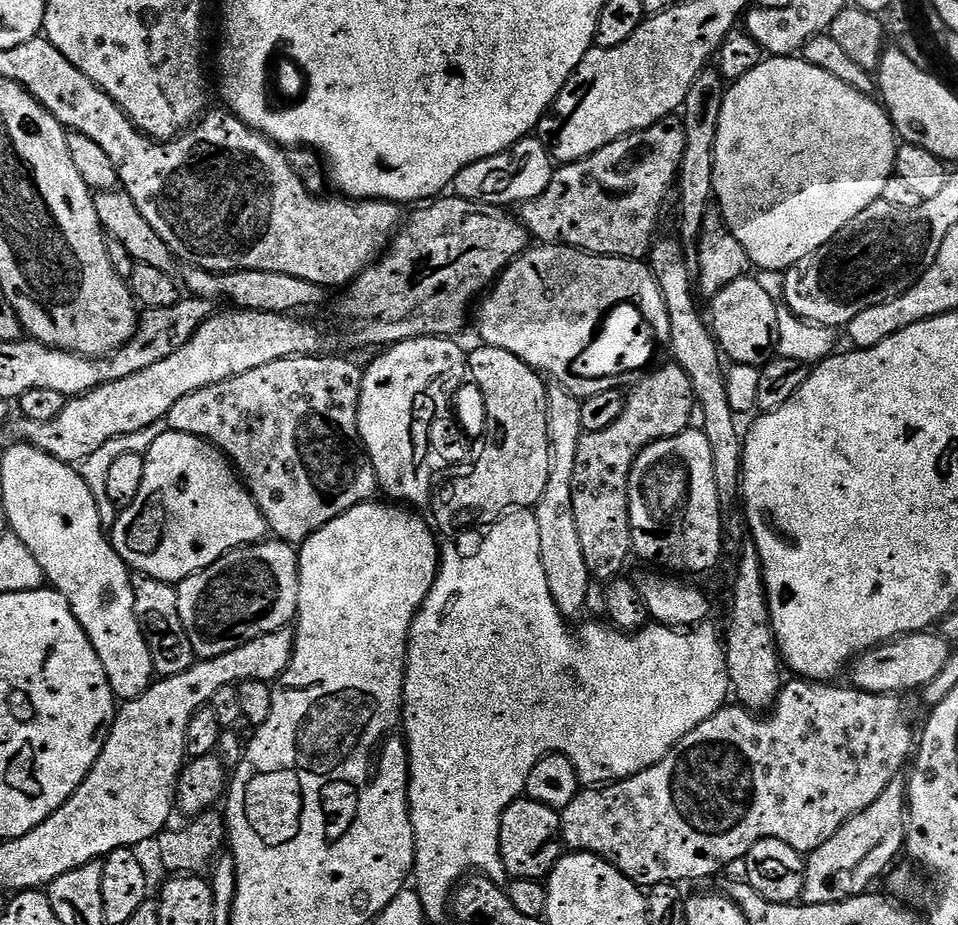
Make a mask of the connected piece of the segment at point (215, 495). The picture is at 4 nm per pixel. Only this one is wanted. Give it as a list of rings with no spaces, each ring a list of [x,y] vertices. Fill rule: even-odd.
[[[169,430],[166,434],[162,434],[162,438],[158,438],[154,442],[154,446],[150,446],[150,450],[144,456],[144,461],[146,462],[146,478],[142,478],[142,490],[138,490],[138,498],[134,498],[134,502],[130,502],[130,506],[117,515],[115,526],[110,530],[113,548],[123,558],[129,569],[132,569],[135,573],[175,586],[186,577],[202,571],[214,562],[218,562],[218,558],[222,558],[235,548],[242,548],[245,544],[258,544],[269,535],[268,524],[264,520],[262,510],[258,510],[254,498],[244,487],[244,481],[240,479],[228,457],[215,444],[209,444],[207,440],[199,440],[199,438],[190,434]]]

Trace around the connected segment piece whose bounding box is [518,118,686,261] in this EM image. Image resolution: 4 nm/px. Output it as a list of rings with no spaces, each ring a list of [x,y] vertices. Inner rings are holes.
[[[679,119],[660,120],[654,126],[602,146],[594,154],[573,164],[560,164],[552,173],[550,186],[537,198],[529,200],[519,209],[518,216],[525,228],[537,241],[546,244],[567,244],[593,256],[617,256],[623,260],[643,261],[652,251],[657,239],[656,227],[660,224],[660,211],[664,199],[673,191],[676,174],[680,170],[682,154],[686,146],[684,125]]]

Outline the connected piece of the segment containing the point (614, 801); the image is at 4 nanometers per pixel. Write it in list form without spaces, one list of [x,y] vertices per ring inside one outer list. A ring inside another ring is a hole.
[[[792,678],[789,684],[787,681],[781,687],[780,695],[767,714],[757,715],[739,706],[719,708],[713,716],[706,718],[706,722],[702,722],[702,726],[690,730],[690,734],[686,734],[686,738],[682,738],[682,742],[678,742],[674,750],[670,750],[670,754],[662,758],[662,762],[634,774],[628,780],[617,780],[616,783],[603,787],[588,786],[581,790],[574,802],[570,802],[570,806],[566,806],[560,812],[560,835],[563,843],[571,851],[589,852],[602,857],[623,876],[641,886],[683,885],[684,880],[704,880],[707,876],[716,876],[727,864],[732,864],[735,860],[736,863],[743,861],[760,840],[781,840],[786,842],[786,846],[801,854],[818,850],[822,842],[830,842],[830,838],[838,834],[838,830],[847,820],[854,818],[854,814],[866,810],[866,806],[870,806],[870,802],[874,802],[874,798],[878,798],[878,794],[882,794],[882,790],[886,790],[886,786],[890,786],[890,782],[905,771],[914,752],[912,724],[908,721],[908,712],[904,709],[904,704],[900,701],[903,699],[899,695],[861,692],[860,689],[851,686],[835,688],[834,685],[832,682]]]

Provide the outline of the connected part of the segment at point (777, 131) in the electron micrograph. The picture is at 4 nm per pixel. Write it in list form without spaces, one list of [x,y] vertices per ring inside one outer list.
[[[773,55],[771,58],[761,59],[760,64],[750,70],[750,74],[735,81],[725,91],[722,118],[718,118],[718,138],[714,146],[714,200],[724,215],[724,223],[728,225],[734,238],[742,242],[742,250],[746,250],[749,261],[757,269],[783,273],[790,266],[802,262],[802,258],[814,254],[814,250],[826,246],[826,242],[830,242],[830,238],[834,238],[834,234],[838,234],[842,226],[858,218],[858,214],[862,214],[866,206],[880,199],[882,190],[886,190],[886,182],[894,174],[898,137],[883,103],[872,99],[869,93],[854,90],[854,86],[846,86],[842,78],[834,78],[834,74],[826,74],[826,70],[818,70],[818,66],[795,55]]]

